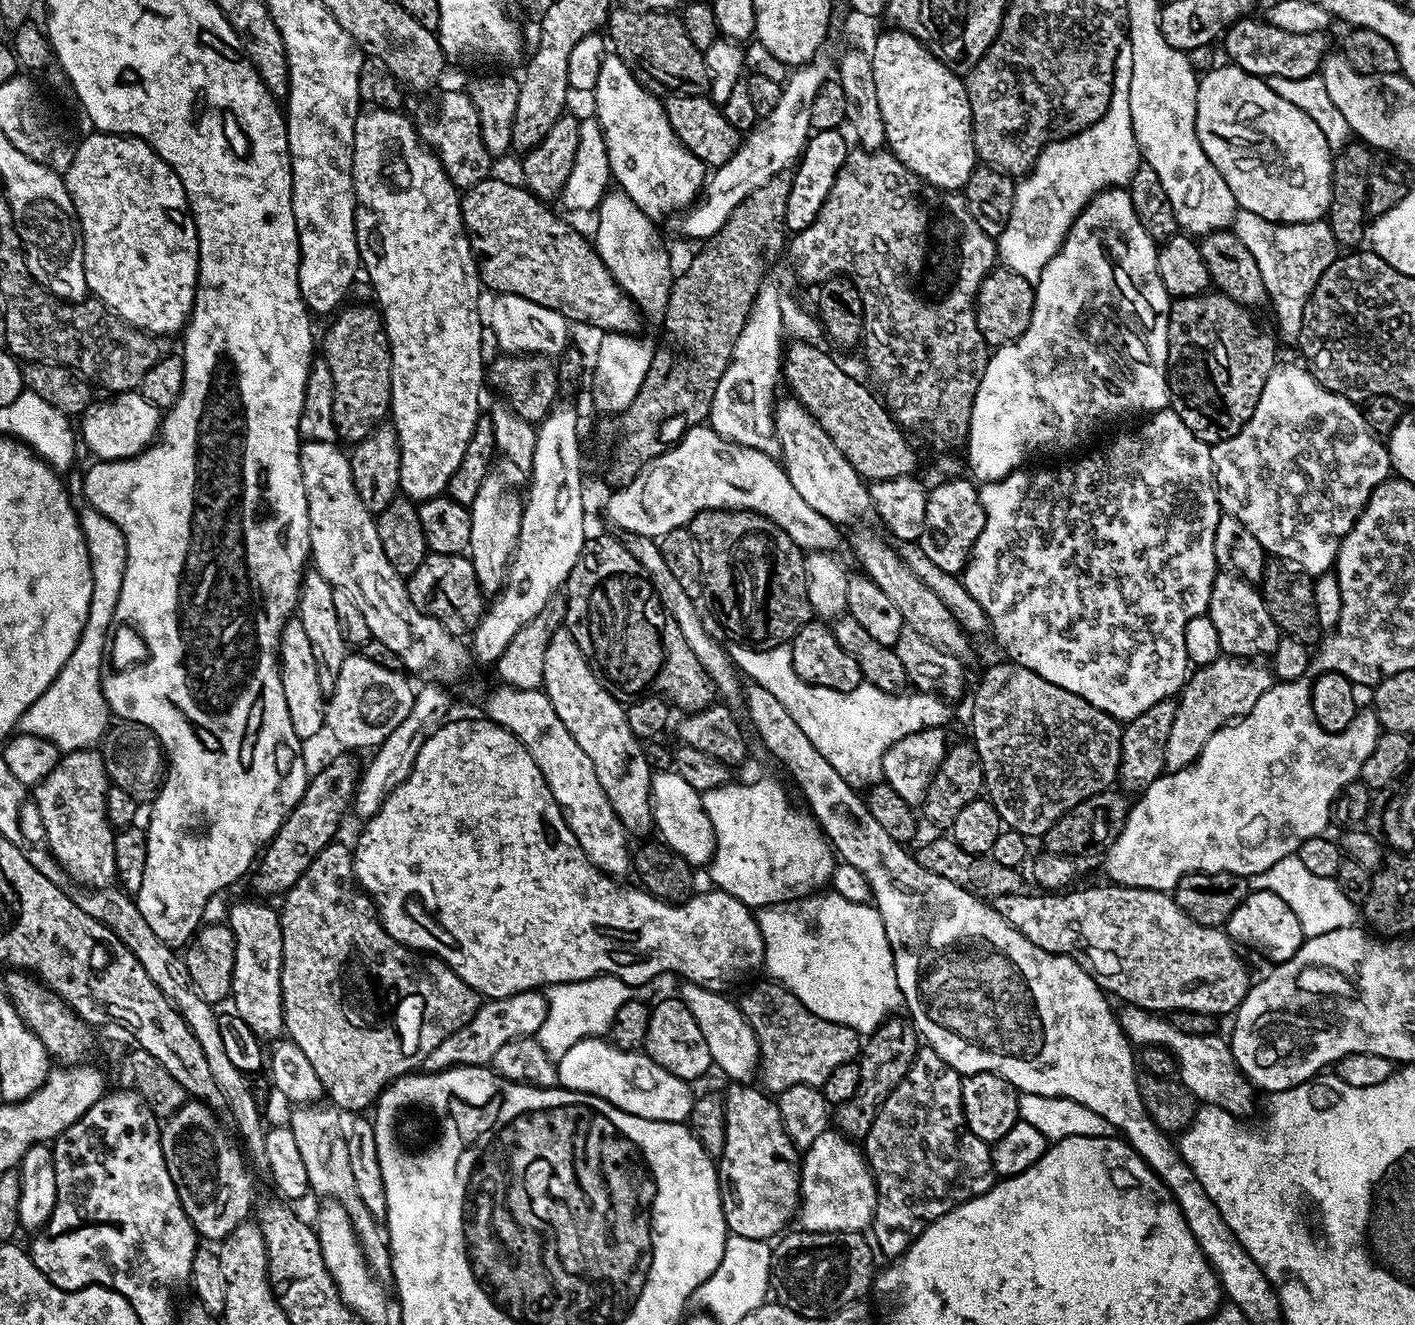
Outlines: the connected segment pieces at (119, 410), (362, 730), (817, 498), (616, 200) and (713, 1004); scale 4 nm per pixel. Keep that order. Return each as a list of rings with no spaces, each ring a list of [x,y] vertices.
[[[138,390],[117,392],[107,398],[109,400],[97,399],[79,417],[78,436],[83,447],[85,444],[96,460],[125,460],[137,456],[157,439],[162,419],[161,409],[146,402]]]
[[[349,654],[338,670],[338,682],[326,700],[324,728],[338,743],[341,749],[368,748],[375,750],[410,714],[416,701],[413,681],[403,671],[386,670],[378,662],[370,662],[363,654]]]
[[[788,394],[779,397],[773,407],[774,426],[780,446],[780,460],[794,490],[818,514],[837,526],[857,525],[858,521],[873,515],[872,499],[867,483],[838,450],[830,436],[822,430],[817,420],[809,414],[797,398]]]
[[[610,190],[605,193],[596,209],[598,220],[592,233],[593,248],[610,272],[613,280],[628,296],[640,304],[641,315],[663,325],[669,306],[669,294],[674,287],[672,260],[665,242],[662,240],[650,216],[636,206],[624,192]]]
[[[691,982],[681,985],[678,998],[684,1003],[686,1010],[694,1014],[694,1022],[698,1022],[698,1030],[702,1030],[702,1038],[710,1050],[713,1065],[717,1069],[720,1067],[729,1076],[729,1081],[751,1085],[755,1076],[757,1079],[758,1069],[762,1064],[760,1047],[750,1022],[746,1022],[740,1012],[739,1003],[735,999],[727,1000],[729,997],[723,992],[711,992]]]

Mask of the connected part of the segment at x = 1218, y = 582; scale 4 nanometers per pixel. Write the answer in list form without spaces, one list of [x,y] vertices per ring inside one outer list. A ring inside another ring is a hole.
[[[1217,571],[1206,614],[1210,622],[1214,622],[1214,630],[1218,630],[1221,653],[1228,656],[1267,657],[1274,652],[1282,637],[1280,627],[1274,622],[1274,618],[1270,618],[1270,610],[1266,610],[1266,602],[1259,587],[1251,580],[1243,580],[1234,572]]]

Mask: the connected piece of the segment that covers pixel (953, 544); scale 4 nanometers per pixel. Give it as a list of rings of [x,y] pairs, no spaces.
[[[944,478],[941,484],[927,489],[926,522],[922,522],[922,534],[918,541],[922,554],[939,569],[953,574],[963,573],[974,550],[974,542],[978,542],[978,534],[982,534],[982,526],[986,522],[979,487],[971,479],[960,479]]]

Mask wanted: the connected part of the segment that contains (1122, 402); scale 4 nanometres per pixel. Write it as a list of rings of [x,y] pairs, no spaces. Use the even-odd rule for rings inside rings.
[[[1123,187],[1108,188],[1105,192],[1100,192],[1077,214],[1076,221],[1070,226],[1062,246],[1054,254],[1054,258],[1050,258],[1050,262],[1042,270],[1040,279],[1034,285],[1033,316],[1030,318],[1025,332],[1011,344],[997,347],[989,355],[988,365],[982,374],[982,382],[978,386],[978,394],[974,398],[974,406],[968,423],[968,439],[966,441],[966,449],[968,448],[968,464],[966,460],[966,468],[973,472],[971,475],[977,481],[1000,480],[1004,476],[1009,476],[1011,472],[1017,471],[1021,466],[1027,465],[1033,459],[1028,450],[1044,440],[1044,412],[1052,410],[1050,402],[1058,402],[1058,398],[1054,398],[1054,396],[1084,396],[1084,437],[1089,441],[1093,439],[1096,432],[1096,423],[1099,420],[1108,420],[1111,416],[1128,416],[1131,412],[1144,412],[1143,414],[1163,412],[1169,407],[1168,315],[1172,309],[1172,300],[1168,295],[1166,286],[1162,286],[1162,278],[1158,278],[1158,266],[1156,265],[1157,247],[1157,241],[1152,240],[1150,234],[1146,234],[1146,230],[1142,230],[1142,222],[1138,222],[1138,214],[1134,214],[1134,206],[1132,205],[1130,194]],[[1070,308],[1084,308],[1084,374],[1062,374],[1062,370],[1066,370],[1062,366],[1064,364],[1062,356],[1070,358],[1070,350],[1074,350],[1074,348],[1070,348],[1074,344],[1072,338],[1066,336],[1066,314],[1068,314]],[[1054,366],[1060,370],[1060,384],[1062,386],[1038,386],[1038,384],[1046,384],[1046,380],[1052,380],[1052,378],[1046,378],[1046,376],[1054,374]]]

